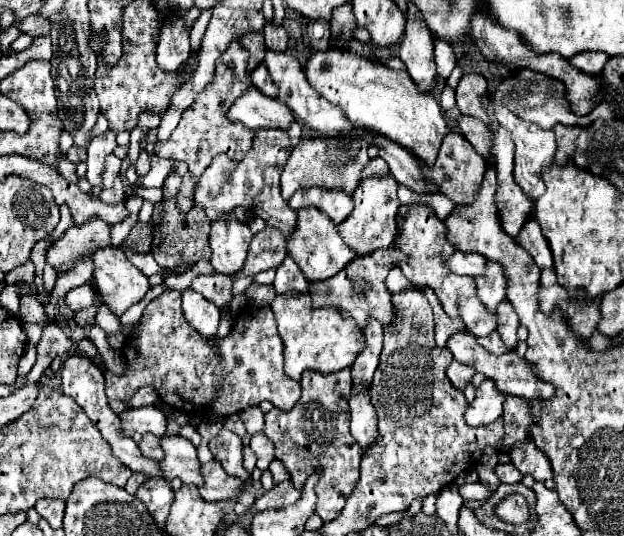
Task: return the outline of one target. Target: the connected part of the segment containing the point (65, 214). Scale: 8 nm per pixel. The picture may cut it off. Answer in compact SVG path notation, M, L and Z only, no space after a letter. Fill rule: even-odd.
M62 207L62 209L60 209L60 223L58 223L58 227L54 229L54 233L50 235L50 243L58 241L58 239L66 233L66 229L68 229L70 225L72 225L72 215L70 215L68 207Z

